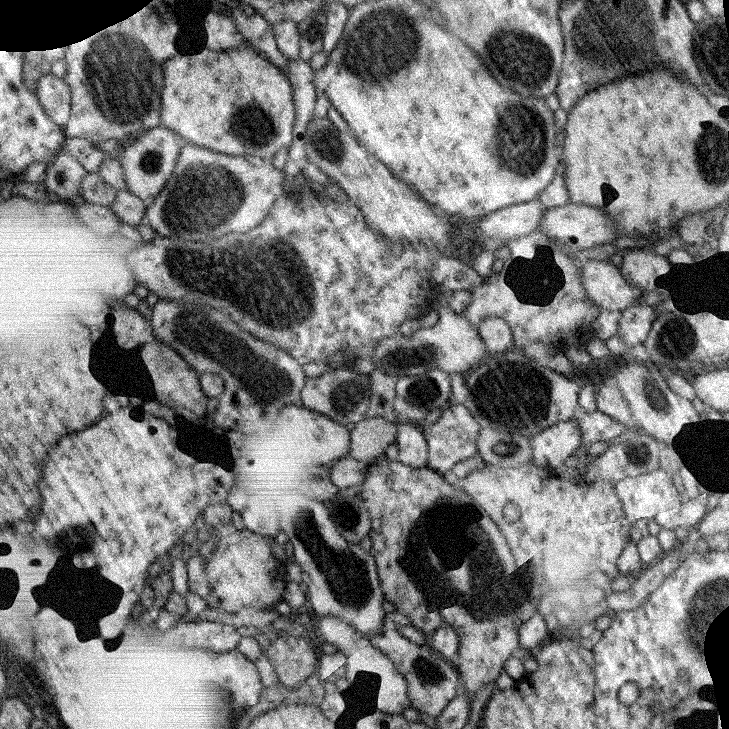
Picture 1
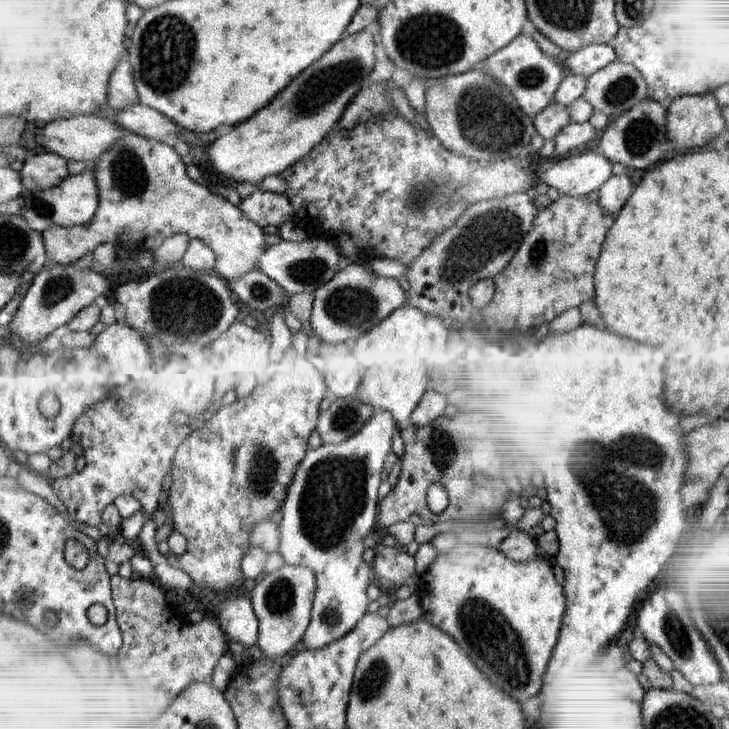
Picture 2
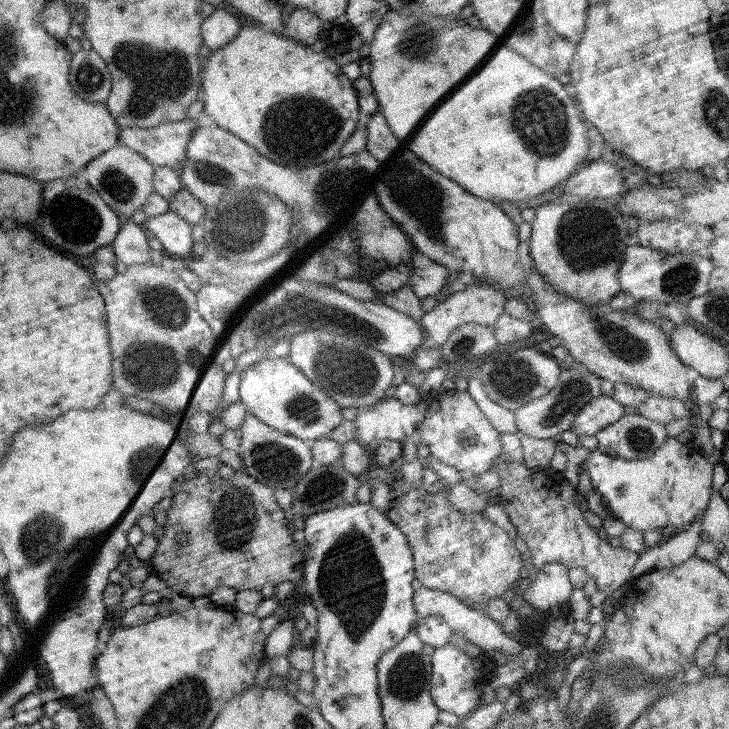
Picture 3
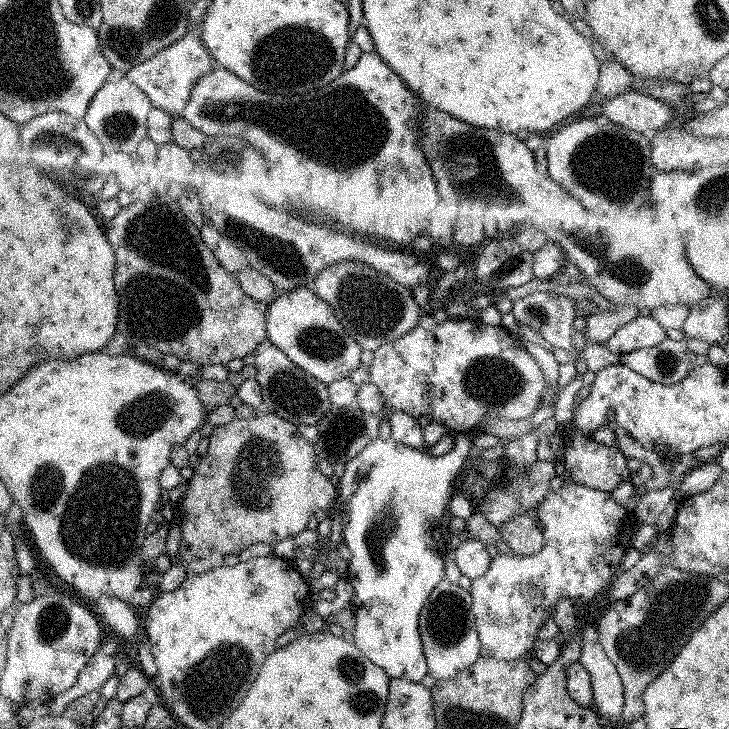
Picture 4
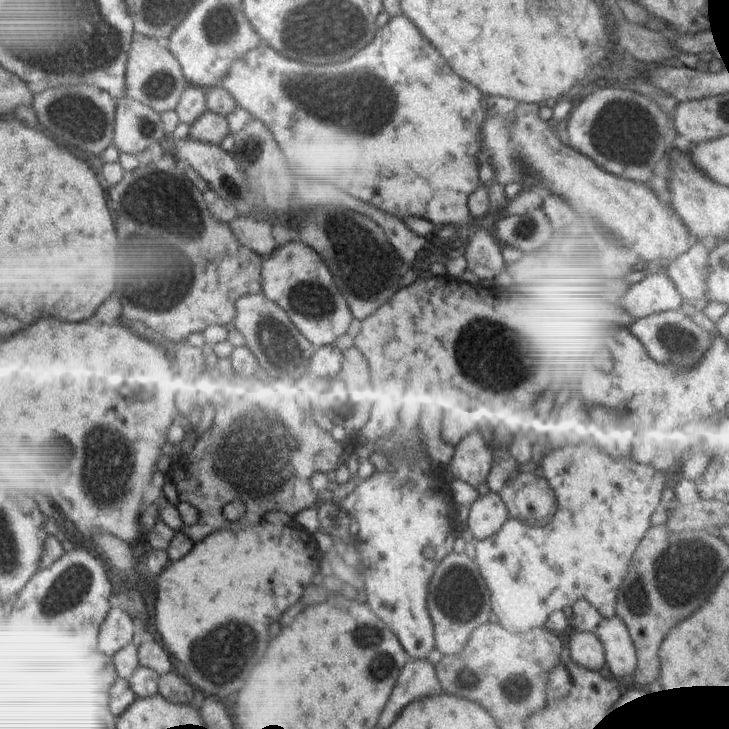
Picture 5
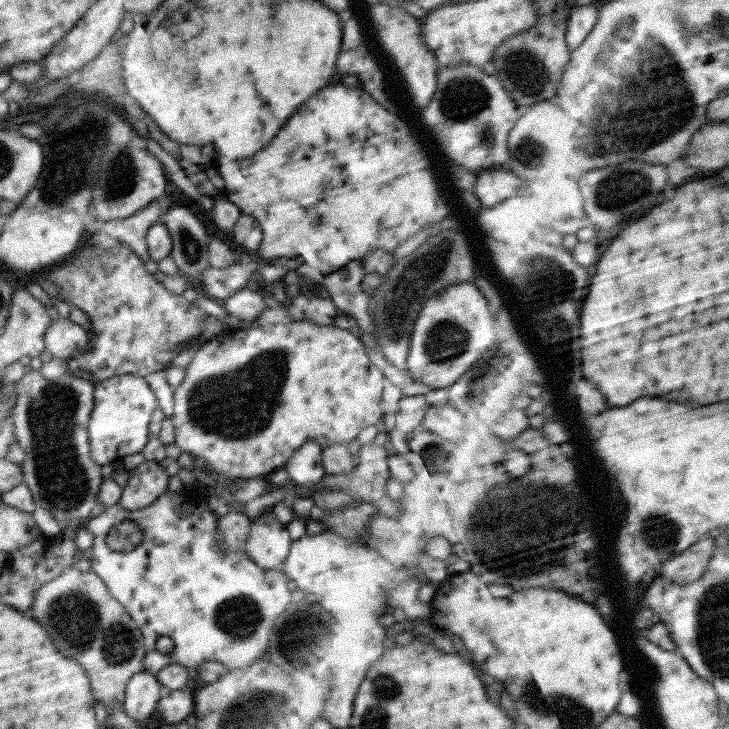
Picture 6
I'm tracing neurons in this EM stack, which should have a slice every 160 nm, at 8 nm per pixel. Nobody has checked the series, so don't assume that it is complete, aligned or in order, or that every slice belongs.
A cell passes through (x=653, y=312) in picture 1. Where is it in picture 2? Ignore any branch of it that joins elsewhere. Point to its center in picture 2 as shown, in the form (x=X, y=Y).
(x=144, y=197)

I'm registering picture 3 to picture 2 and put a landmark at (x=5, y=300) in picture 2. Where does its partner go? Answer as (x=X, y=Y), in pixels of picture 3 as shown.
(x=702, y=378)

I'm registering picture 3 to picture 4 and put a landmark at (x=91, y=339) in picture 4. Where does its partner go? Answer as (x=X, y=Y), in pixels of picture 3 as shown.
(x=70, y=397)

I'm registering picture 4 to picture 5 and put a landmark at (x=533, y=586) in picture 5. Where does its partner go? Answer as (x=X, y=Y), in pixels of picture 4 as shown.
(x=518, y=618)

